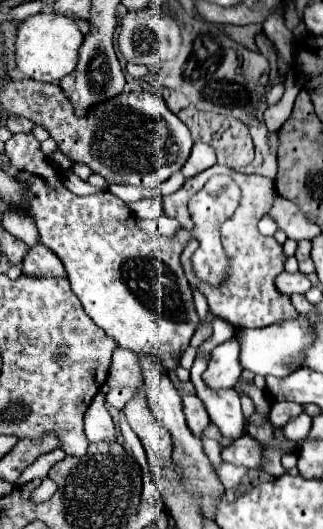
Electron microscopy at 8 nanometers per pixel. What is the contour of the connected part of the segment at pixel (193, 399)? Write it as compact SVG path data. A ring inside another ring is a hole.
M195 394L183 396L183 412L185 412L185 420L187 420L187 426L191 428L191 432L201 436L203 428L209 424L209 414L207 414L203 402L199 400L199 396L195 396Z

